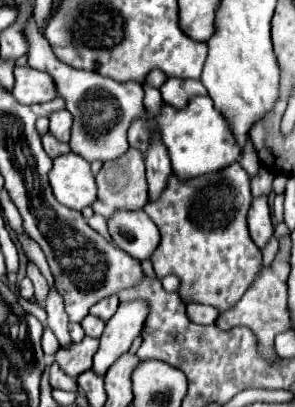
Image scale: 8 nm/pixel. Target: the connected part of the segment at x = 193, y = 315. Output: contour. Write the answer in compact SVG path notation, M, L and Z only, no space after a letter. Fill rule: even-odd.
M188 304L186 314L196 324L212 324L218 318L218 310L204 304Z

